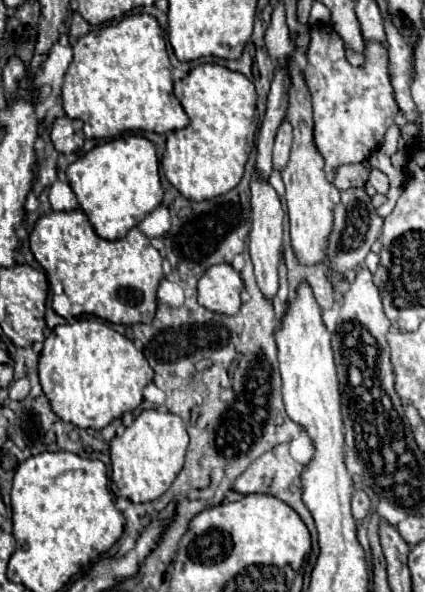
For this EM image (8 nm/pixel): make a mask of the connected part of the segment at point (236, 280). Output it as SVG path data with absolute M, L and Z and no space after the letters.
M220 263L210 267L198 281L198 301L208 311L222 315L236 315L240 309L240 293L244 289L242 277L232 265Z

